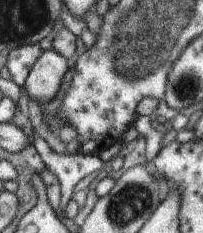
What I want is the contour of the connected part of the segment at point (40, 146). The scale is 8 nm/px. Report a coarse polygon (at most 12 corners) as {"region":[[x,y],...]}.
{"region":[[37,133],[31,145],[58,178],[60,207],[83,177],[104,169],[98,155],[57,155]]}

